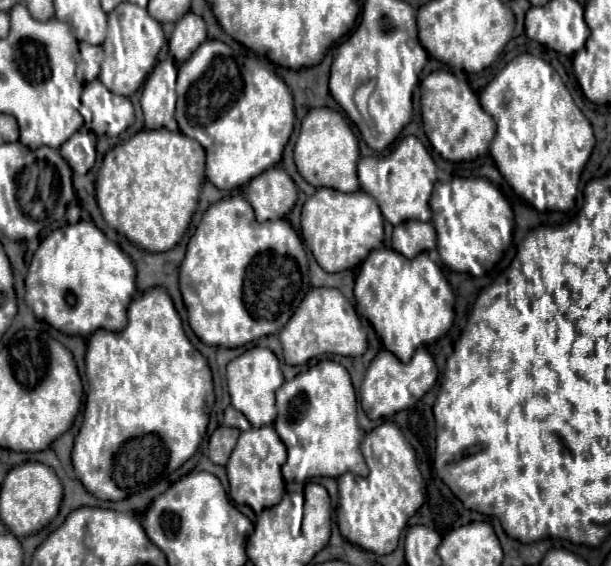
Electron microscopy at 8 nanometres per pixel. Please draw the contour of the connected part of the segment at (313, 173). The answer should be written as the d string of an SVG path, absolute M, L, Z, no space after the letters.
M330 107L310 109L302 121L300 135L294 145L294 161L300 175L314 187L330 187L336 191L356 191L358 189L358 175L356 163L360 159L358 141L348 125L348 121Z

